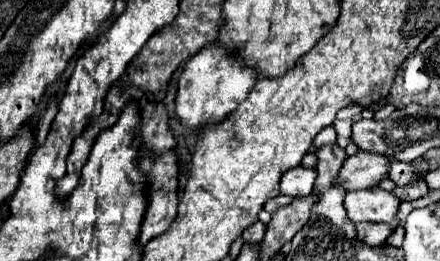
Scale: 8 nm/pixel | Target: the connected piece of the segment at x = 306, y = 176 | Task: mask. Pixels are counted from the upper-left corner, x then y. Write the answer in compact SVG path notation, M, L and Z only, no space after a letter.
M291 168L281 176L281 194L285 196L307 196L311 194L311 186L317 178L317 170L315 168Z

